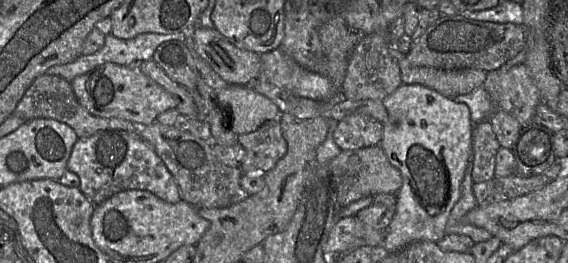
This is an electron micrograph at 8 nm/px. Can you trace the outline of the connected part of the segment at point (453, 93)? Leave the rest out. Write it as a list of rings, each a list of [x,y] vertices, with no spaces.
[[[391,44],[390,54],[397,60],[403,84],[421,84],[452,99],[482,86],[486,79],[487,72],[481,69],[443,70],[429,66],[413,66],[406,55]]]

